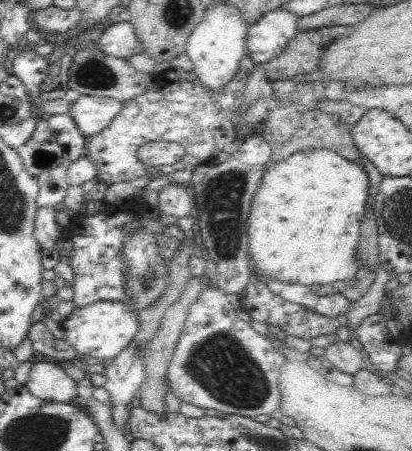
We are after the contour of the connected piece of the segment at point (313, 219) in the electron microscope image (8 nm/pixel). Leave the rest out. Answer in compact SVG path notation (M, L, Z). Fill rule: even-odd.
M330 149L300 151L271 163L247 219L254 273L309 287L354 278L368 188L364 167Z

